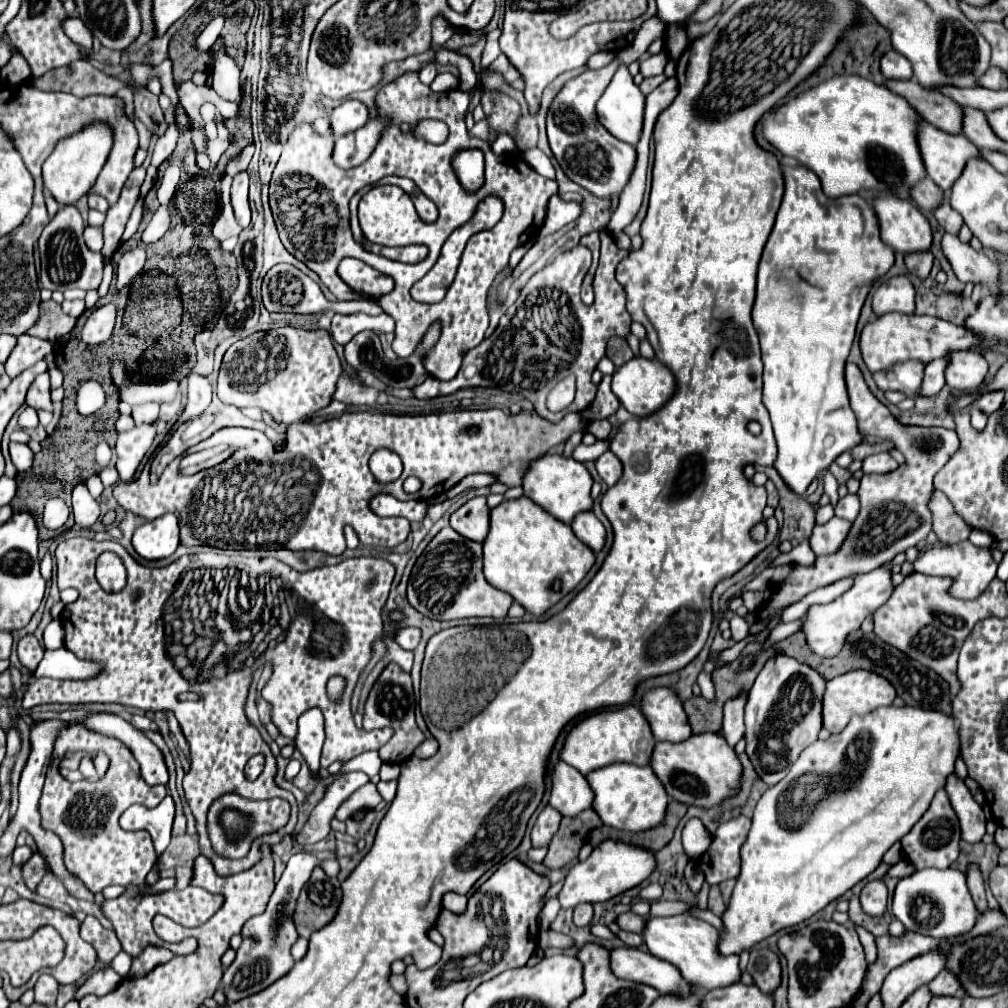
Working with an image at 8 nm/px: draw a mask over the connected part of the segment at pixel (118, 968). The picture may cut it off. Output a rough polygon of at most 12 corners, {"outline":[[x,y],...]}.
{"outline":[[119,952],[111,960],[111,968],[119,976],[129,976],[131,958]]}

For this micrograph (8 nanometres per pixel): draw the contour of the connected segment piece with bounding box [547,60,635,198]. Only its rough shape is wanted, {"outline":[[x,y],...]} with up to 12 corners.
{"outline":[[619,60],[567,80],[547,138],[569,180],[621,194],[635,148],[597,122]]}

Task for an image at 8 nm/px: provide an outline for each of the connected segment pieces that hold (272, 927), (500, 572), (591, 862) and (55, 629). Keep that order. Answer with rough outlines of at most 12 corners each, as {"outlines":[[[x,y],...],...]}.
{"outlines":[[[291,856],[267,910],[241,930],[225,970],[229,1002],[265,990],[293,968],[293,904],[315,868],[337,860]],[[533,500],[489,514],[483,574],[533,616],[595,554]],[[603,840],[567,872],[563,908],[605,902],[647,880],[651,850]],[[59,620],[45,628],[43,642],[47,650],[63,646]]]}

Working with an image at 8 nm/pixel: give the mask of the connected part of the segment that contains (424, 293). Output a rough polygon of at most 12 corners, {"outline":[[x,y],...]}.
{"outline":[[447,242],[445,262],[435,262],[419,282],[413,298],[433,304],[451,286],[467,242]]}

